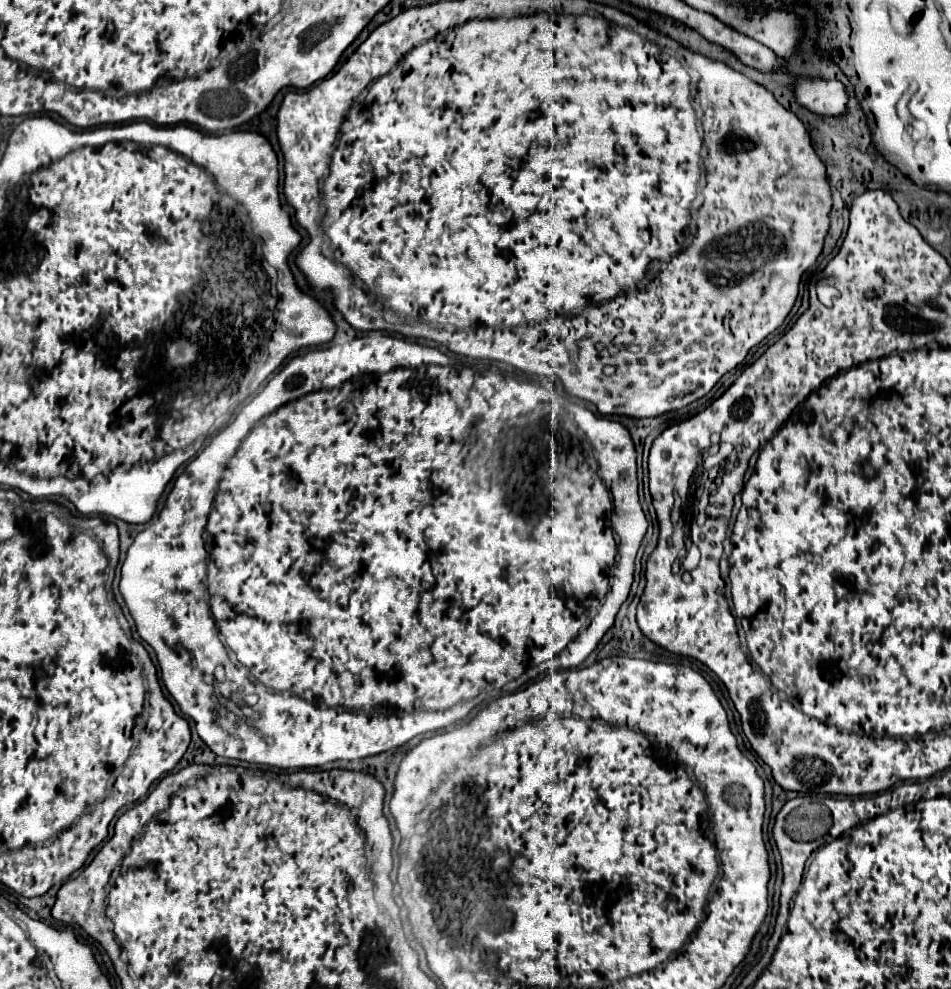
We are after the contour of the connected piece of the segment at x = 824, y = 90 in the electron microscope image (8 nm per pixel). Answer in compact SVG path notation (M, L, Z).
M800 78L796 84L796 100L816 114L842 116L846 110L848 94L836 80Z

